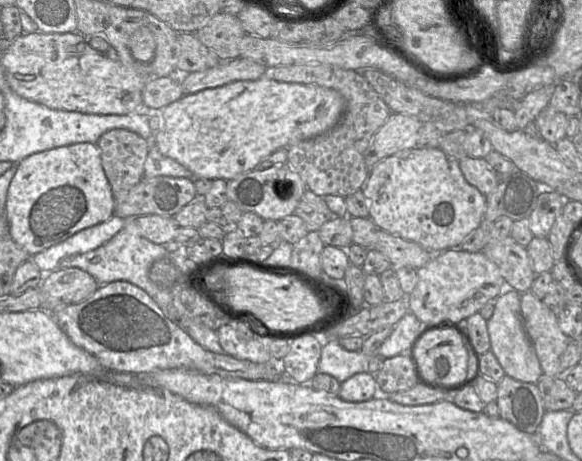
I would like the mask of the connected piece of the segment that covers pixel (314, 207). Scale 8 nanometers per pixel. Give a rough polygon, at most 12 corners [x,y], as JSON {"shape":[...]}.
{"shape":[[308,188],[293,214],[309,232],[338,218],[324,198]]}

